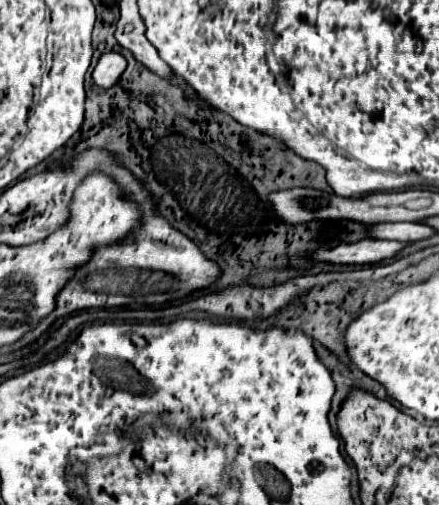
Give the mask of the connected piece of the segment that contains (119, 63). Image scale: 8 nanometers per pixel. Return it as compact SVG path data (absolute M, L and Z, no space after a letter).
M107 52L99 58L95 70L93 70L93 80L97 86L101 88L111 88L119 82L121 74L127 68L127 60L123 58L123 54L117 52Z

